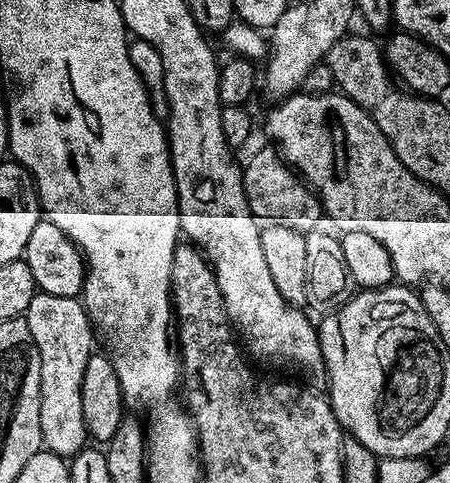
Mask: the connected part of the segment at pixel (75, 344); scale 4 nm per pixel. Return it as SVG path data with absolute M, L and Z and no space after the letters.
M38 292L25 309L24 320L31 328L31 336L41 353L41 399L39 400L39 424L44 449L66 460L84 450L87 435L83 424L81 381L83 368L94 349L95 331L89 314L77 298L53 296Z

